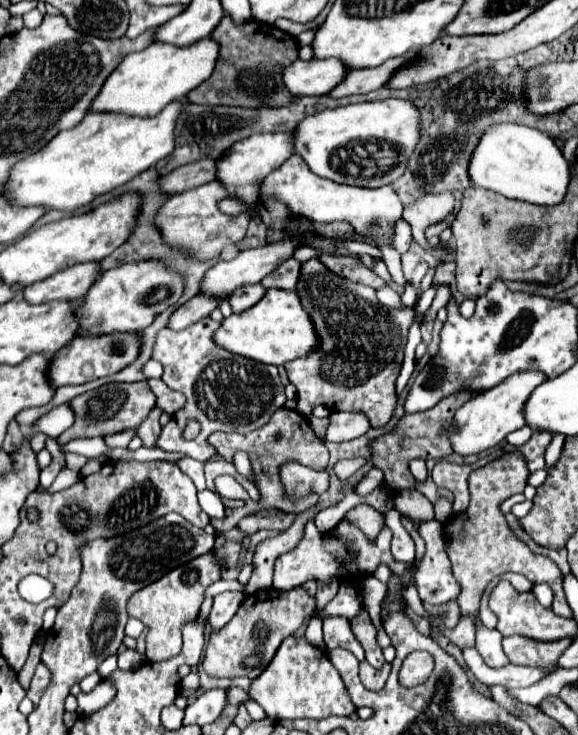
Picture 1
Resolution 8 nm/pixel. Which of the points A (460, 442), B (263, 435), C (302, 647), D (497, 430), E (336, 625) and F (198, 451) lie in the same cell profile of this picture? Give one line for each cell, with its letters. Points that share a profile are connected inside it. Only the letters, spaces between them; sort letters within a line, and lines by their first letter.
A D
B
C
E
F

